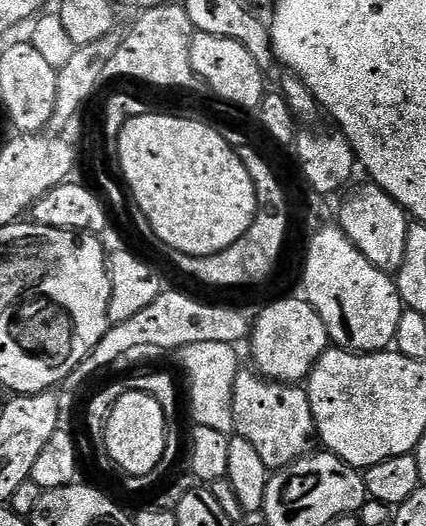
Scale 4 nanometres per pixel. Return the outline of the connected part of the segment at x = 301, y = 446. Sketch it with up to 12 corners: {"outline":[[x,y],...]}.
{"outline":[[243,369],[234,428],[267,468],[316,438],[309,393]]}

